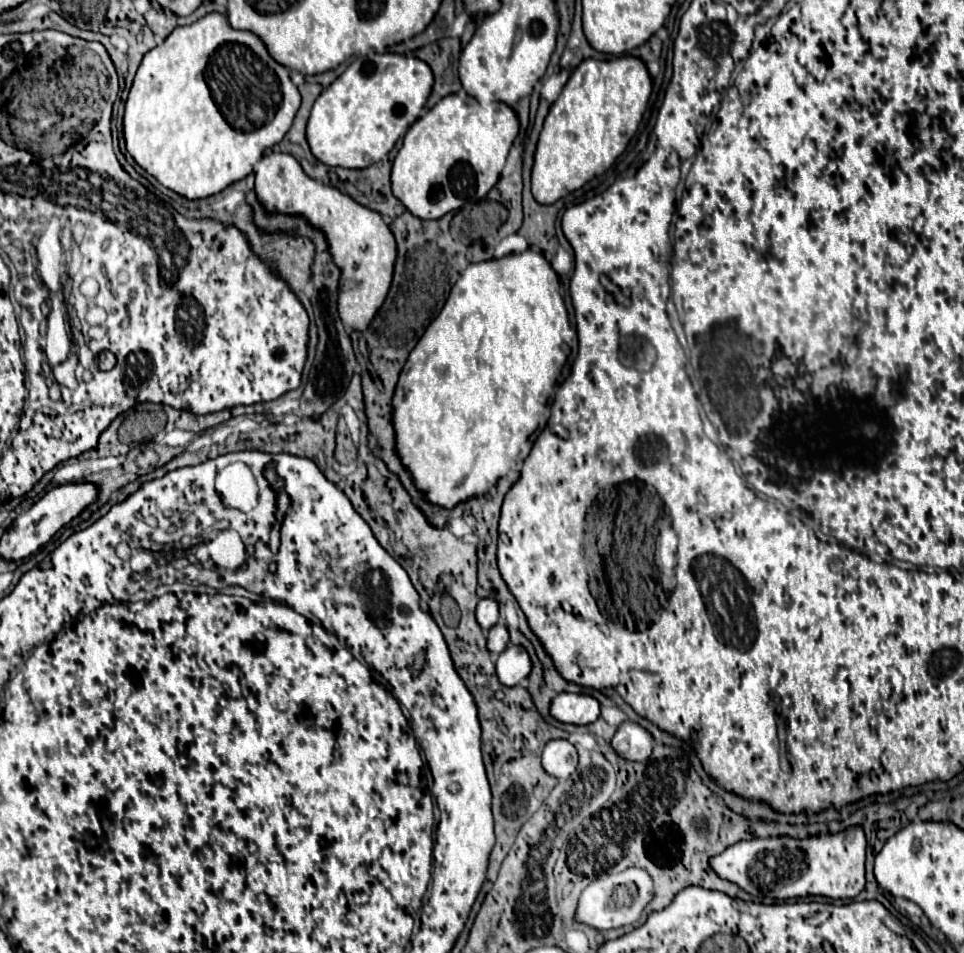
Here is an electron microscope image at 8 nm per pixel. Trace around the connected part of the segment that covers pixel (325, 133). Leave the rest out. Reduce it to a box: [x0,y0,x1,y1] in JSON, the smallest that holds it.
[307,53,433,169]

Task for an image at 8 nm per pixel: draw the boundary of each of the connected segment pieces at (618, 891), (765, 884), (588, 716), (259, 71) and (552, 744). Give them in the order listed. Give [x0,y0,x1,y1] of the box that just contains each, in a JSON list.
[[575,867,653,931],[709,827,867,899],[549,693,599,725],[125,13,301,201],[543,739,577,779]]

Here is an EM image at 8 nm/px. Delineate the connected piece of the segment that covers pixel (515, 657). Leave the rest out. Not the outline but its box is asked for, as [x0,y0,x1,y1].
[495,645,531,687]

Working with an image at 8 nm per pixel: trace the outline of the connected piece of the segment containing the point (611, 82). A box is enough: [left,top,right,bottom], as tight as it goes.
[531,55,651,205]

